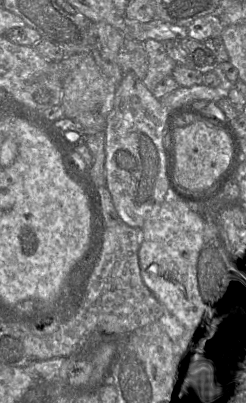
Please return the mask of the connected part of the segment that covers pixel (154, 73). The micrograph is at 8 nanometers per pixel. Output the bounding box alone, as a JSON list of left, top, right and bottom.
[143,39,176,91]

